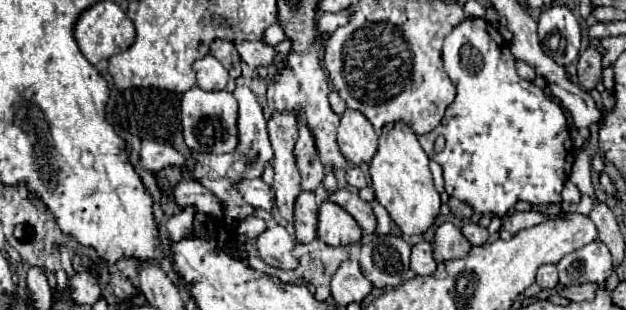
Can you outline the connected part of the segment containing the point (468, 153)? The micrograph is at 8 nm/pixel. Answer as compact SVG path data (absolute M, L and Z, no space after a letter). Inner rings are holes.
M465 18L461 24L457 24L457 26L453 28L453 32L451 32L451 34L445 38L445 42L443 42L443 64L445 64L447 76L451 78L451 82L453 82L455 88L457 88L457 96L455 96L453 104L447 108L441 124L439 124L435 130L419 136L419 142L421 142L421 148L425 150L425 154L427 154L429 158L433 158L435 162L441 164L443 176L445 176L445 192L447 192L449 196L461 200L461 202L469 202L469 206L471 206L475 212L479 212L479 214L495 214L495 216L505 216L519 200L529 202L529 204L535 204L535 206L539 206L539 204L559 204L559 202L561 202L563 184L565 184L565 180L569 178L571 164L573 164L573 158L575 158L573 142L571 142L569 132L567 132L567 118L565 118L565 112L563 112L561 104L555 102L553 98L545 96L545 92L543 92L541 88L537 88L533 82L527 82L527 80L523 80L521 76L517 76L517 72L515 72L515 58L513 58L513 54L511 54L511 50L509 50L509 44L503 40L503 36L497 32L497 28L495 28L493 24L489 24L485 18ZM439 134L445 136L447 144L445 144L443 152L437 154L437 152L433 150L433 142L435 142L435 138L437 138Z

